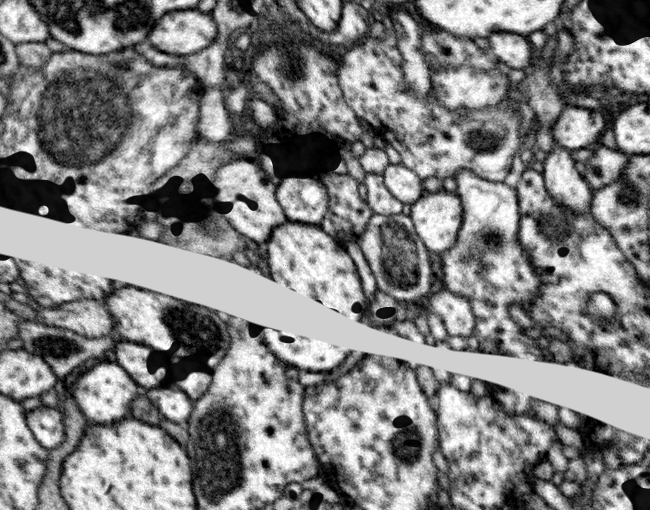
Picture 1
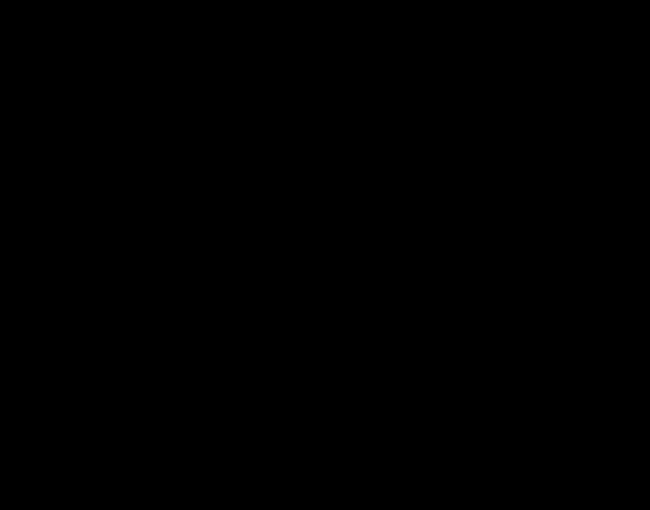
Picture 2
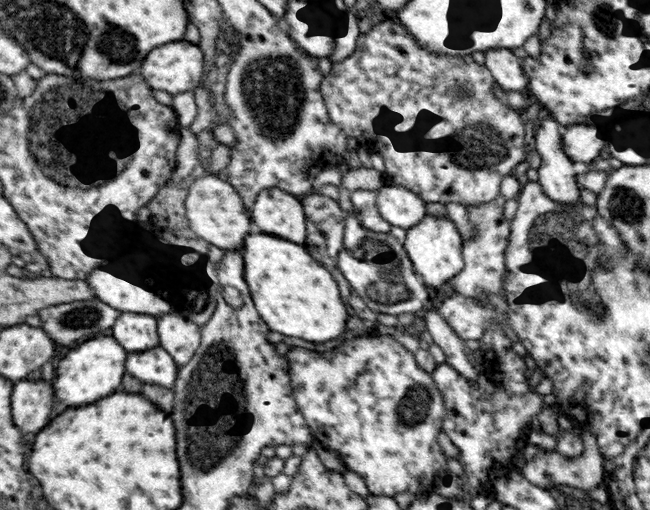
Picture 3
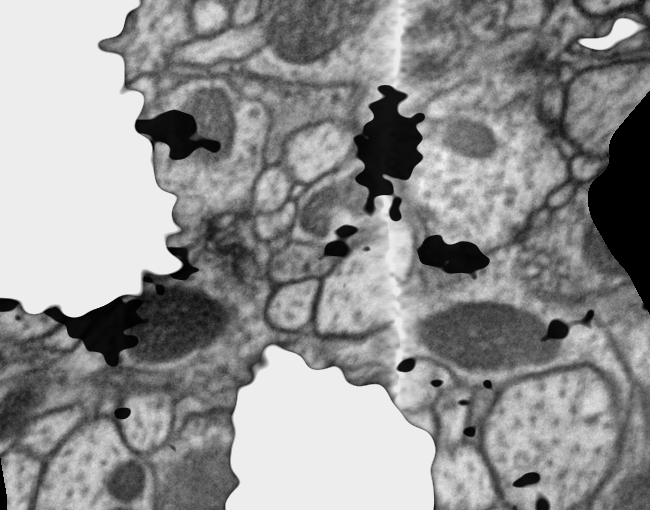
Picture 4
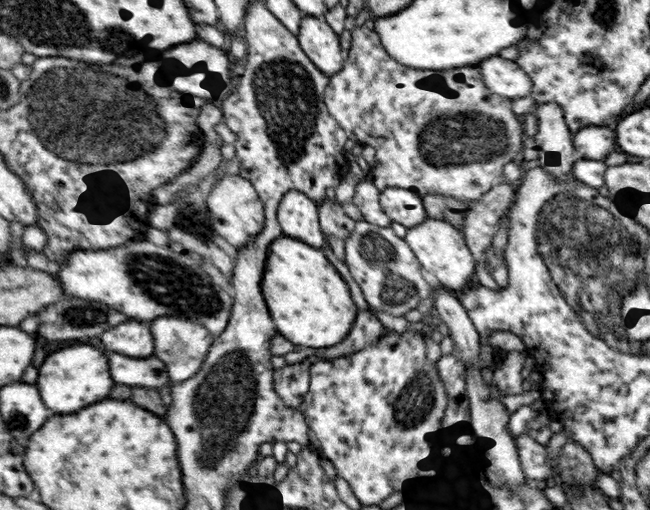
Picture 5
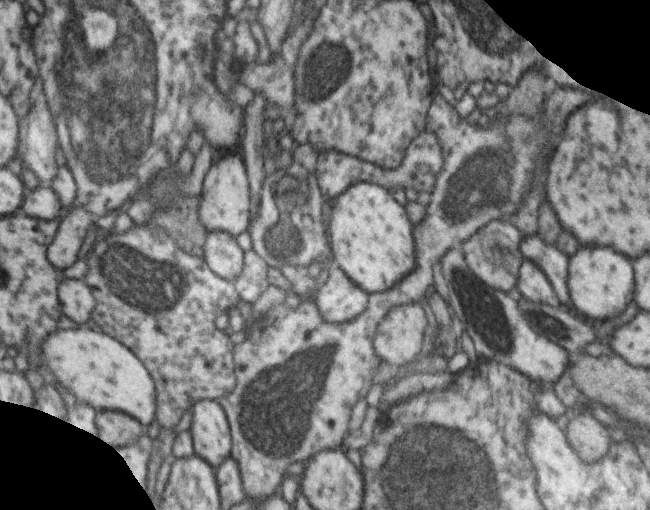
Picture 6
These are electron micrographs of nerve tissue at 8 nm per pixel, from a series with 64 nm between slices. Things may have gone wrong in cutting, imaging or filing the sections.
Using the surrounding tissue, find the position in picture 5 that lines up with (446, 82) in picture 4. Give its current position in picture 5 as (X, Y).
(474, 383)

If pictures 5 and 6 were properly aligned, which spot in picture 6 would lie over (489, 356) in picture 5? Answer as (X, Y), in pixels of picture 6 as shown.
(247, 74)

